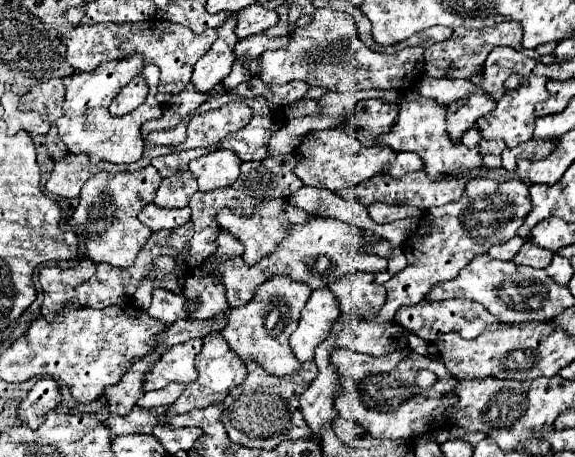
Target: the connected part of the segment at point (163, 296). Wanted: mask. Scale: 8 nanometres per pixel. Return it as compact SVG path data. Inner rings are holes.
M155 289L153 291L153 303L147 311L149 317L163 321L163 323L173 323L177 319L187 319L187 299L183 293L171 293L167 289Z

